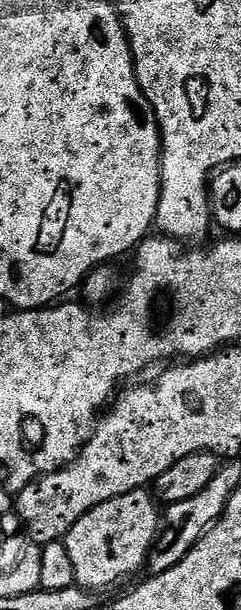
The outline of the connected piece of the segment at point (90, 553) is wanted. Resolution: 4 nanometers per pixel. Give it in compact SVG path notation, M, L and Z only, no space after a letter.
M146 488L134 489L132 493L109 499L81 515L81 519L77 519L75 526L69 530L65 544L69 559L73 559L76 582L82 588L92 591L107 589L122 577L146 566L161 528L160 506L156 498L147 492Z

